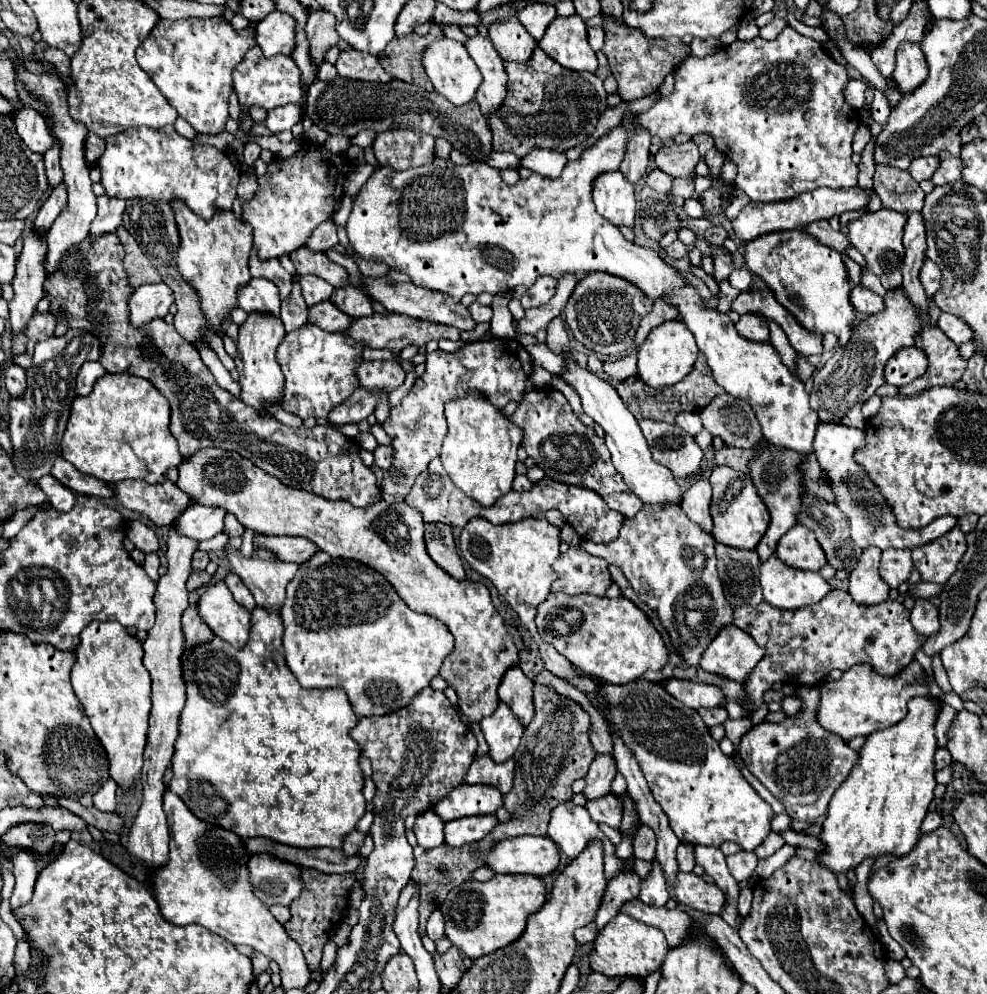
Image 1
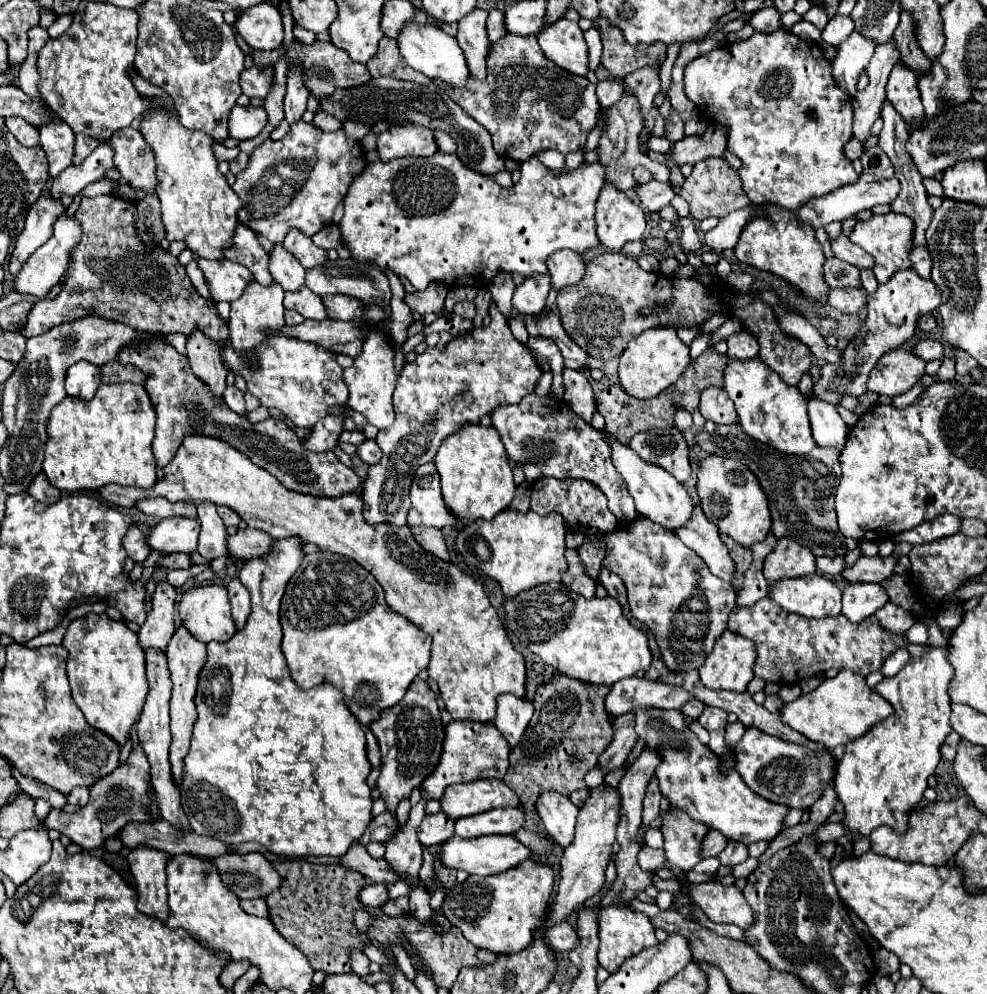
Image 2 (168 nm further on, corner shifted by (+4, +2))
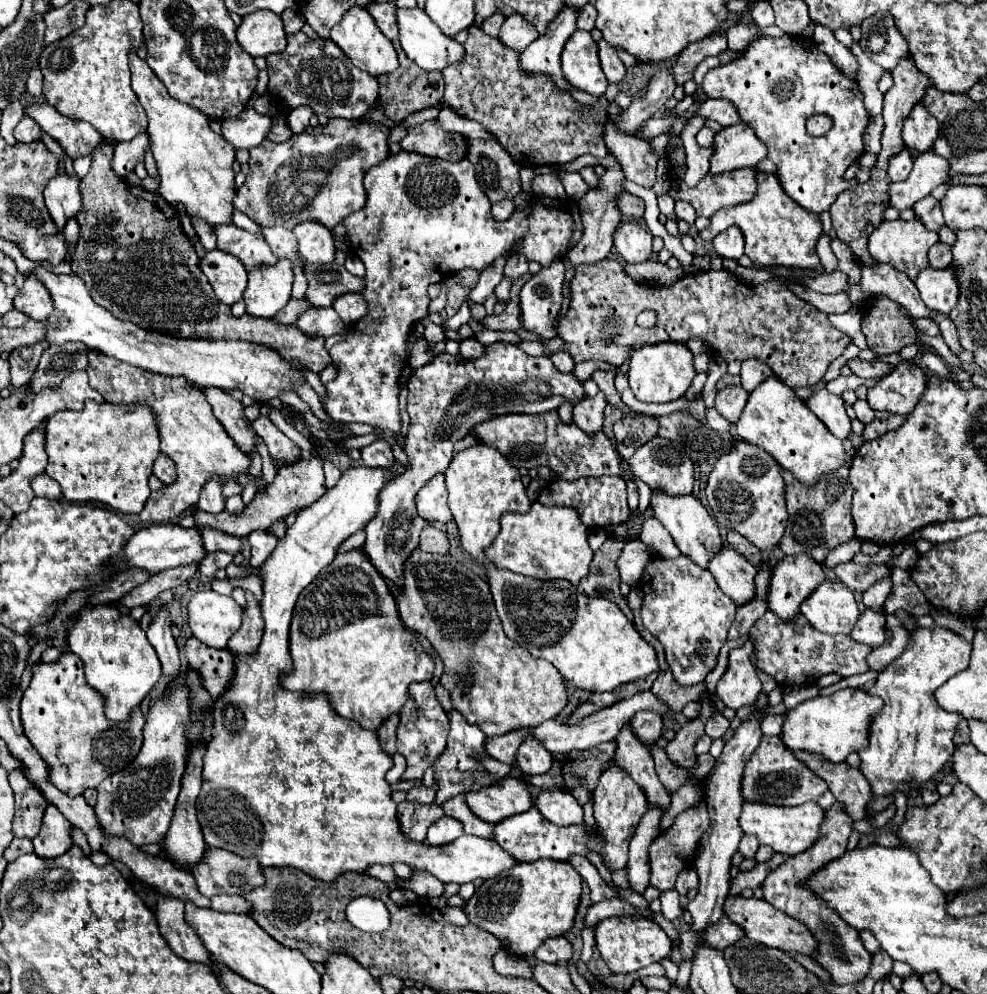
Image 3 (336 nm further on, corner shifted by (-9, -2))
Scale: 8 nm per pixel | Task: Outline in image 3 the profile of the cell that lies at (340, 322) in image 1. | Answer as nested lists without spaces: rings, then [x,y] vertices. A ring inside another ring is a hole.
[[[291,299],[275,317],[273,317],[273,321],[275,323],[285,323],[285,325],[293,325],[297,319],[299,319],[299,315],[301,315],[301,311],[307,311],[307,309],[311,309],[309,307],[309,303],[305,303],[303,299],[301,301],[297,301],[297,299]]]

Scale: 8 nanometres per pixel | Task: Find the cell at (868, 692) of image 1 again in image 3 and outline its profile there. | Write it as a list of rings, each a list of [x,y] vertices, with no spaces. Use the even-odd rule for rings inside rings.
[[[841,689],[827,697],[819,695],[787,711],[781,739],[785,747],[791,751],[807,751],[821,757],[823,761],[841,763],[847,759],[849,753],[861,751],[867,747],[869,719],[881,707],[883,707],[881,699],[857,689]]]

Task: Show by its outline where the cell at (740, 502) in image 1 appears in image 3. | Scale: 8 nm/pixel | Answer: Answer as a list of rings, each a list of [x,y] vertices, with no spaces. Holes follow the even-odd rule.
[[[749,441],[733,445],[731,451],[721,455],[715,463],[705,497],[715,521],[723,529],[741,533],[761,551],[769,551],[779,545],[787,525],[785,481],[781,477],[781,465],[765,449]]]

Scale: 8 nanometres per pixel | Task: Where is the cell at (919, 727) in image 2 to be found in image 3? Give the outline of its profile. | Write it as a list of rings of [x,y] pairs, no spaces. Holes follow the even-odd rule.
[[[933,625],[931,629],[915,627],[915,631],[911,633],[911,643],[913,645],[905,647],[903,653],[879,673],[875,685],[867,691],[869,695],[881,697],[885,703],[883,709],[873,715],[869,723],[869,747],[859,751],[861,771],[869,779],[875,797],[891,795],[895,793],[895,789],[921,789],[921,783],[933,779],[955,751],[953,735],[957,723],[961,721],[961,715],[941,709],[939,703],[933,699],[933,693],[937,687],[941,687],[945,681],[949,681],[953,675],[957,675],[969,665],[971,643],[965,641],[961,635],[939,625]]]

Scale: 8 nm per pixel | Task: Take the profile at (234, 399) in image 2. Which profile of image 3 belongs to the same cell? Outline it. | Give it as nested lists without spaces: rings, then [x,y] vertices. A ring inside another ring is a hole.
[[[259,417],[251,425],[257,431],[257,435],[265,441],[265,445],[269,447],[269,455],[273,463],[277,463],[277,467],[289,467],[301,459],[301,449],[289,437],[285,437],[269,421],[269,417]]]

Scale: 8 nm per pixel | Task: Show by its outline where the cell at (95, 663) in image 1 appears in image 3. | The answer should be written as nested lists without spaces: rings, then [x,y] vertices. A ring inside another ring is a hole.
[[[111,605],[83,607],[67,633],[67,643],[85,665],[87,683],[105,697],[105,715],[113,721],[129,719],[133,707],[143,701],[161,675],[161,663],[145,631],[131,615],[123,615]]]

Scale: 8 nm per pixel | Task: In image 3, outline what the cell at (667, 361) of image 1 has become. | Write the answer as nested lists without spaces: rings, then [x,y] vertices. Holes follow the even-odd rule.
[[[657,343],[645,345],[633,351],[629,361],[629,387],[639,401],[645,403],[669,403],[685,395],[695,377],[693,355],[681,343]]]

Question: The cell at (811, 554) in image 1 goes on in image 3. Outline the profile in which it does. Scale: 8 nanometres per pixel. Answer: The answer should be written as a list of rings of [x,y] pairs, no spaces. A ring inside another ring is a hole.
[[[791,555],[781,559],[771,575],[769,609],[781,619],[791,621],[801,611],[801,603],[825,581],[825,573],[819,563],[809,555]]]

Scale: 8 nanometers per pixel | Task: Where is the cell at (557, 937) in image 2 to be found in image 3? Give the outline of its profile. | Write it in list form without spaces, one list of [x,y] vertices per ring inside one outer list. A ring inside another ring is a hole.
[[[551,937],[549,941],[545,941],[537,951],[535,955],[541,959],[541,961],[547,961],[547,963],[557,963],[557,961],[569,961],[571,959],[571,943],[565,939],[565,937]]]

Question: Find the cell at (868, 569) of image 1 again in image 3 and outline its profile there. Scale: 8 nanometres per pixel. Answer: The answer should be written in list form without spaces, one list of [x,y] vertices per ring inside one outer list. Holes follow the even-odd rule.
[[[865,609],[861,619],[851,631],[851,639],[865,643],[869,647],[881,647],[885,643],[885,613],[877,613],[873,609]]]

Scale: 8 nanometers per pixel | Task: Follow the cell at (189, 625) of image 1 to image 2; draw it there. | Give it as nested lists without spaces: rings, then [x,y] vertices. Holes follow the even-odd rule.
[[[180,625],[168,643],[168,669],[170,669],[170,679],[174,683],[172,687],[172,699],[170,699],[170,731],[172,731],[172,745],[170,745],[170,763],[172,763],[172,773],[176,781],[180,783],[182,775],[182,759],[188,753],[190,747],[190,737],[192,737],[192,723],[196,721],[196,707],[194,707],[194,693],[196,693],[196,683],[198,683],[198,673],[200,667],[204,665],[206,659],[206,643],[192,637],[184,625]]]

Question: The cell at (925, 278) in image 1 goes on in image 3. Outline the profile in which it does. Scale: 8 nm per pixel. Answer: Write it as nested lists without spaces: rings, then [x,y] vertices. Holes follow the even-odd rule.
[[[937,243],[929,249],[929,263],[931,267],[935,269],[941,269],[941,267],[949,267],[953,261],[953,253],[951,253],[951,247],[949,245],[943,245],[943,243]]]

